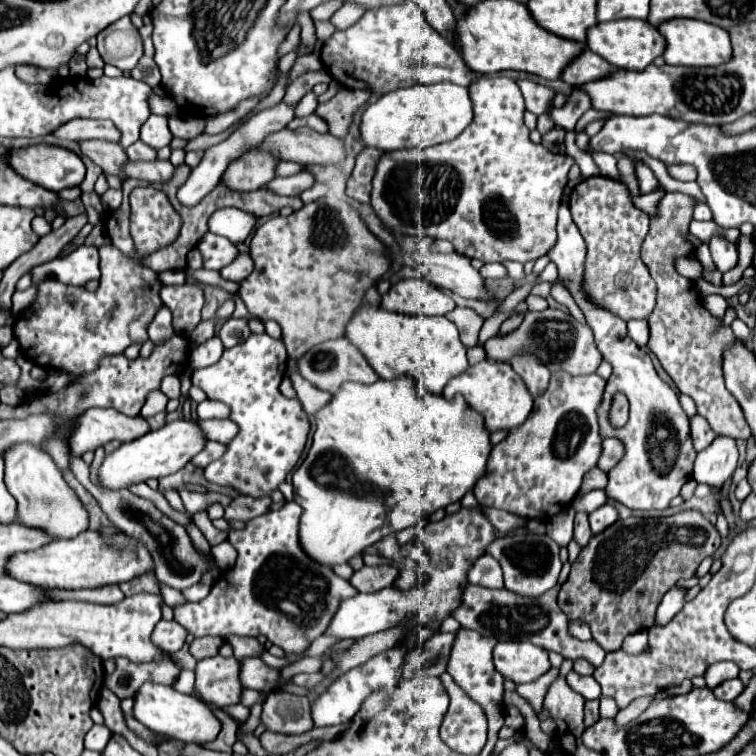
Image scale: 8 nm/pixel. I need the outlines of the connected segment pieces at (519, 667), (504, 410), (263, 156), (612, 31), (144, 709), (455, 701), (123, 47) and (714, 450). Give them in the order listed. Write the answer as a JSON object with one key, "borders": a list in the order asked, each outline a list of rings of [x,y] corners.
{"borders":[[[[529,641],[498,642],[494,647],[496,669],[514,683],[528,683],[550,669],[548,651]]],[[[480,361],[478,365],[472,365],[466,373],[454,377],[444,387],[442,395],[451,400],[456,393],[460,393],[466,399],[472,411],[484,417],[484,425],[490,433],[500,431],[500,429],[518,427],[522,421],[526,421],[526,417],[532,411],[532,403],[534,403],[520,375],[514,373],[514,369],[508,363],[494,363],[494,361]]],[[[248,151],[228,165],[222,175],[222,185],[232,191],[254,191],[274,179],[276,157],[264,151]]],[[[618,19],[618,21],[608,21],[608,23],[598,23],[596,27],[590,27],[586,45],[590,51],[598,53],[604,57],[608,63],[620,67],[620,69],[632,69],[632,71],[642,71],[656,57],[662,55],[666,49],[666,39],[662,39],[662,33],[658,27],[650,25],[648,21],[642,19]]],[[[144,683],[140,687],[140,691],[134,695],[134,717],[142,725],[150,727],[152,731],[160,735],[168,735],[172,739],[180,739],[186,743],[196,743],[196,745],[214,741],[222,727],[206,703],[200,703],[200,699],[192,695],[184,695],[160,683]]],[[[442,673],[440,679],[450,695],[450,707],[442,719],[440,739],[458,753],[478,755],[486,745],[486,715],[478,703],[460,691],[448,673]]],[[[130,17],[118,19],[98,33],[98,51],[104,63],[118,67],[120,71],[132,71],[142,57],[142,39]]],[[[716,437],[706,451],[700,451],[694,461],[694,479],[712,487],[722,487],[724,481],[734,473],[738,461],[736,441],[730,437]]]]}

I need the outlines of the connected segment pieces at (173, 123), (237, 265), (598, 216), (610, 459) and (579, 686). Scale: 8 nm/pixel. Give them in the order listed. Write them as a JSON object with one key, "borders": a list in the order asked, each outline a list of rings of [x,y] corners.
{"borders":[[[[168,119],[168,127],[172,131],[174,137],[182,137],[182,139],[192,139],[196,135],[200,135],[200,131],[204,131],[204,121],[202,119],[194,119],[194,121],[184,121],[184,119]]],[[[240,253],[230,265],[226,265],[226,267],[222,267],[222,271],[220,271],[220,275],[224,277],[224,279],[230,279],[230,281],[244,281],[250,273],[252,273],[252,269],[254,269],[254,265],[252,265],[252,259],[250,259],[250,255],[248,253]]],[[[604,175],[580,181],[572,189],[568,205],[588,247],[582,279],[586,295],[594,305],[612,311],[624,321],[646,319],[656,301],[656,283],[640,259],[640,247],[648,233],[648,215],[634,207],[630,191],[624,183]]],[[[612,437],[612,439],[604,441],[604,449],[602,449],[602,457],[598,461],[598,467],[608,473],[618,463],[618,459],[622,459],[622,451],[624,451],[624,447],[622,447],[620,439]]],[[[570,671],[568,677],[566,677],[566,683],[587,700],[599,698],[601,694],[601,687],[593,676],[582,676]]]]}

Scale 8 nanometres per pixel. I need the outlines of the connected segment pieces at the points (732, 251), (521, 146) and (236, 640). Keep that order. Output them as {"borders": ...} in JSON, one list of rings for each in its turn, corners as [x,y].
{"borders":[[[[712,235],[708,245],[710,245],[712,259],[714,259],[720,273],[726,273],[736,265],[736,261],[738,261],[736,245],[732,241],[728,241],[724,235]]],[[[480,77],[468,91],[474,119],[462,135],[448,143],[432,145],[430,149],[382,153],[372,179],[372,207],[392,233],[448,239],[458,255],[480,259],[482,263],[536,261],[546,255],[556,241],[558,201],[562,199],[574,159],[552,153],[528,139],[528,127],[522,121],[524,99],[512,79]]],[[[228,635],[226,641],[234,647],[234,657],[244,659],[244,657],[258,657],[262,651],[262,645],[254,637],[234,637]]]]}

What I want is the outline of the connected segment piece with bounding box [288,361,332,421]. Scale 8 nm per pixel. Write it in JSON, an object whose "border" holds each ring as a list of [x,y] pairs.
{"border":[[[290,361],[288,367],[292,369],[290,379],[292,379],[292,385],[294,385],[296,397],[302,403],[302,409],[306,411],[309,421],[310,419],[315,420],[314,417],[316,411],[318,411],[318,407],[324,407],[332,395],[328,391],[322,391],[322,389],[310,385],[306,379],[302,379],[300,373],[298,373],[298,369],[296,369],[296,361]]]}

